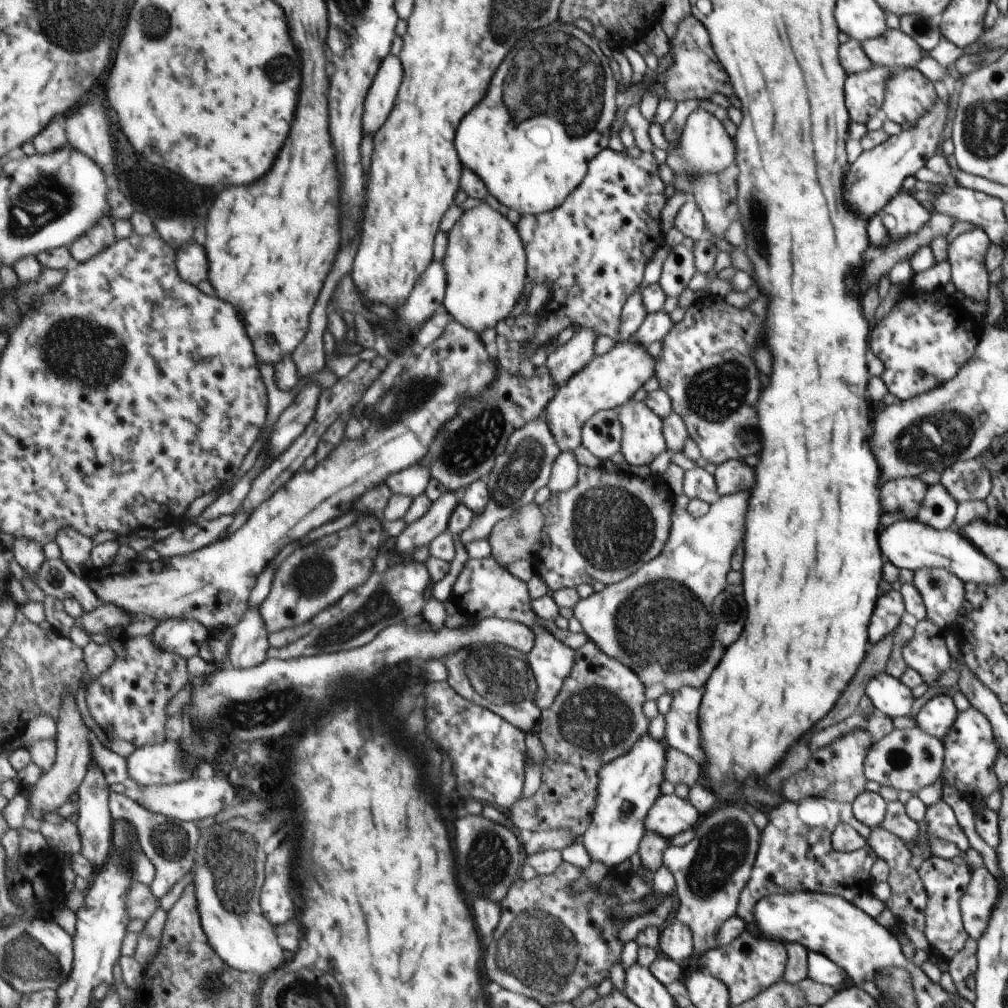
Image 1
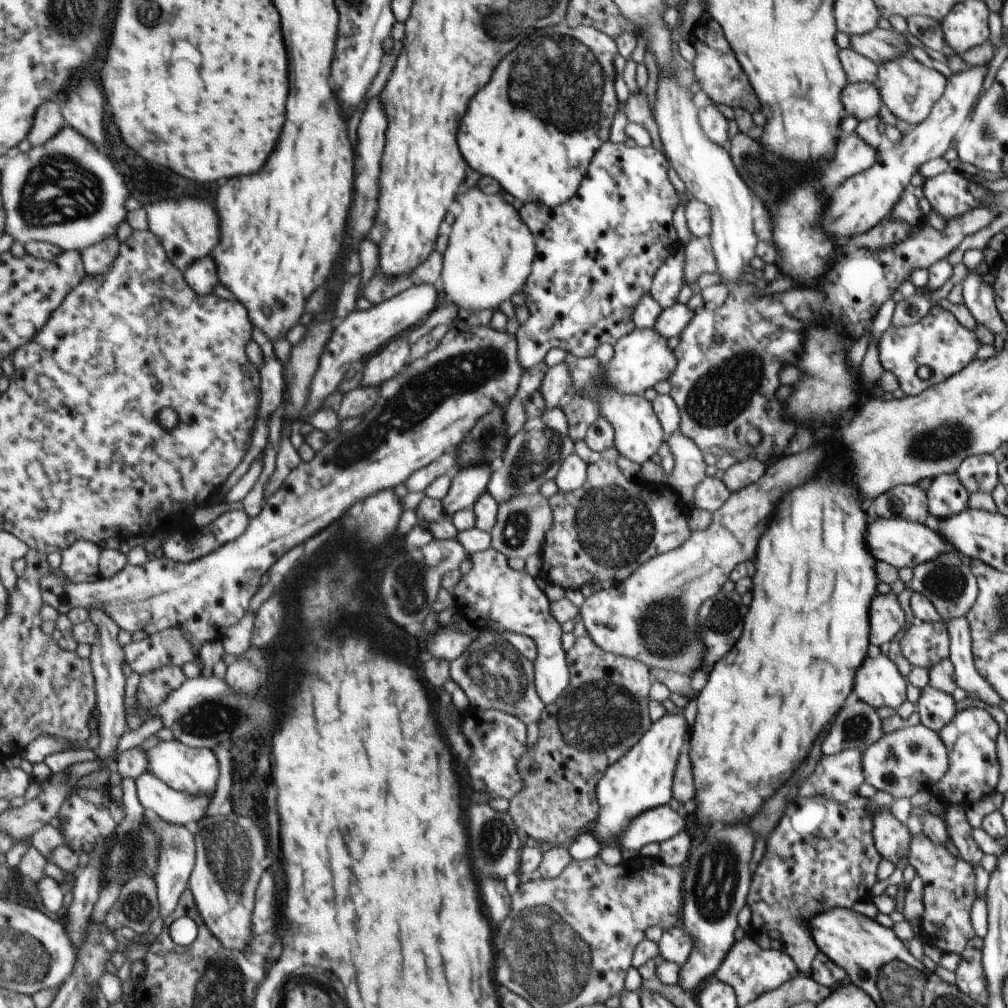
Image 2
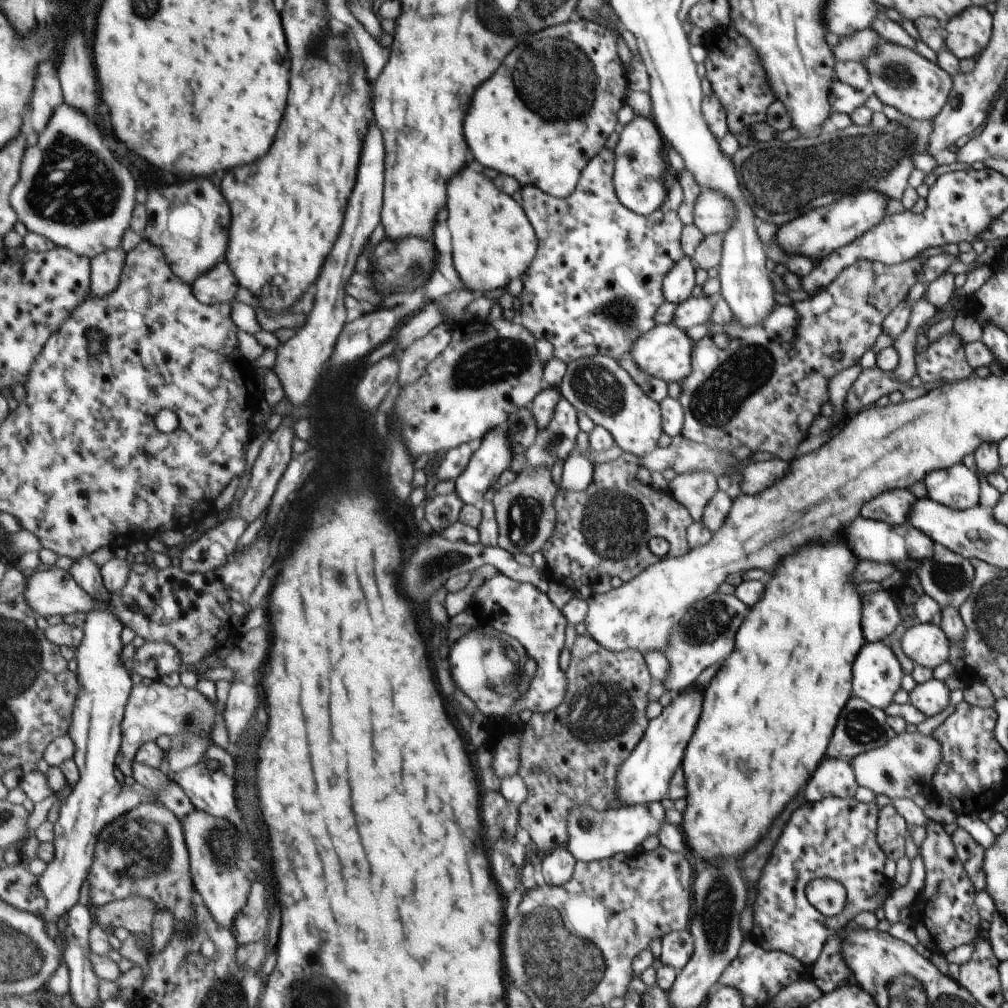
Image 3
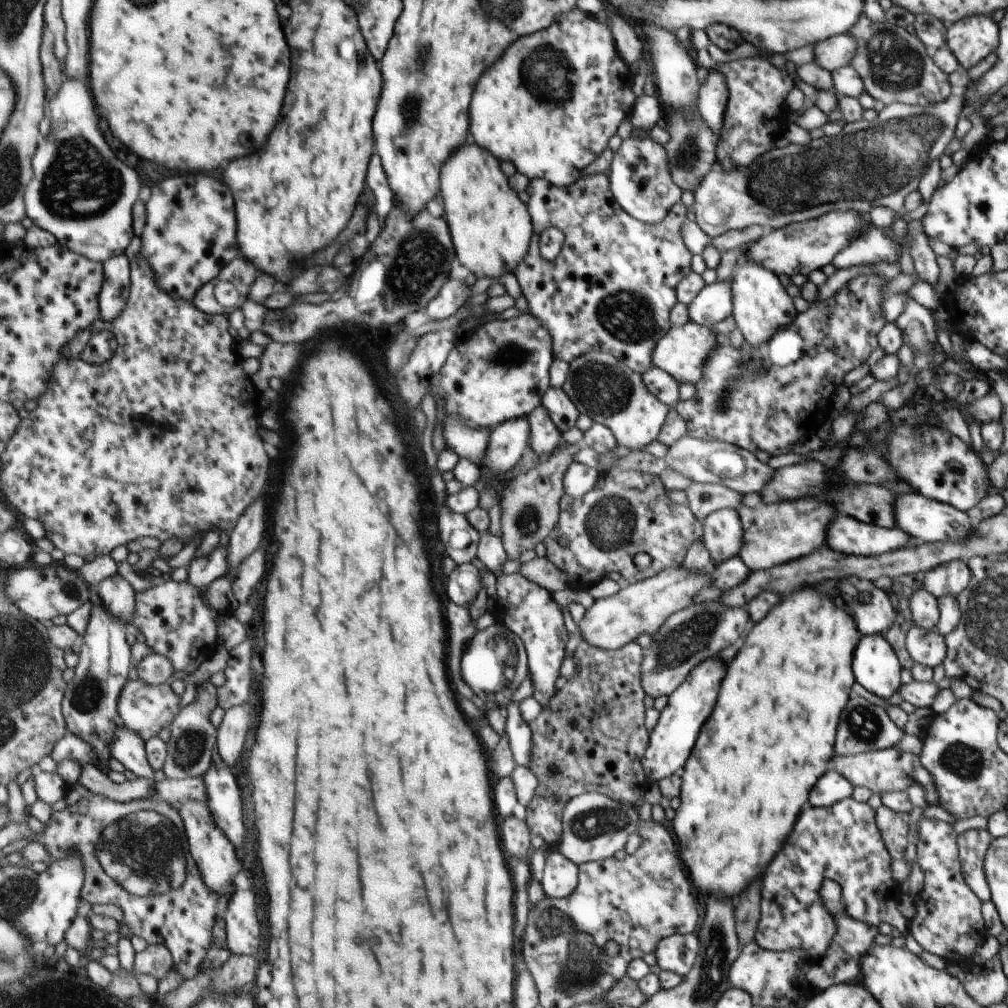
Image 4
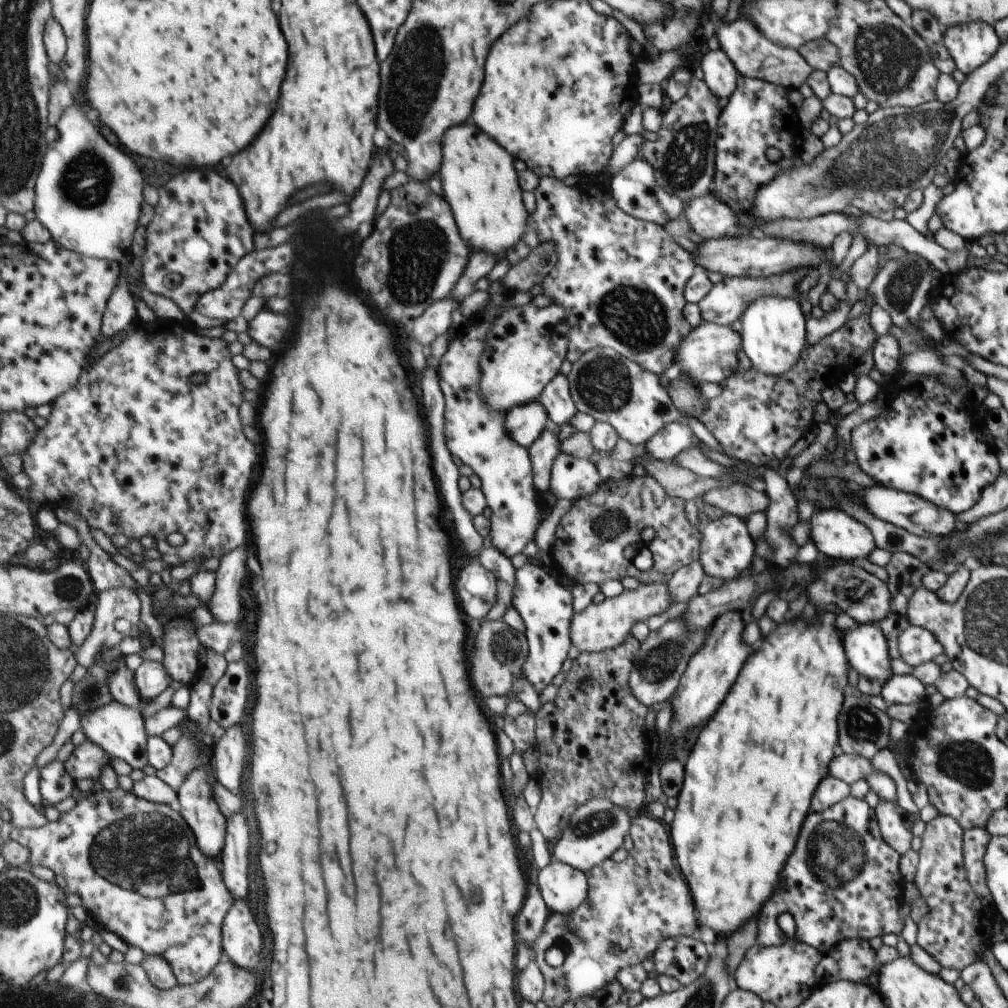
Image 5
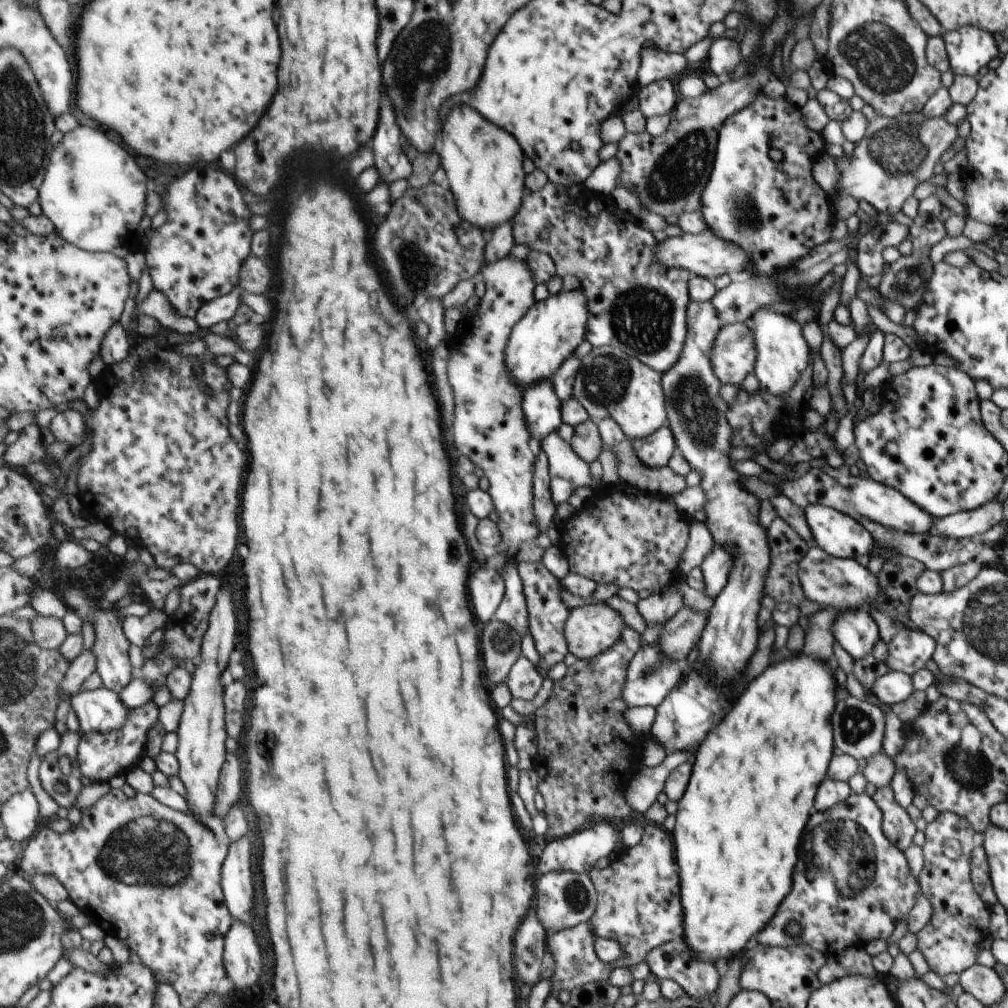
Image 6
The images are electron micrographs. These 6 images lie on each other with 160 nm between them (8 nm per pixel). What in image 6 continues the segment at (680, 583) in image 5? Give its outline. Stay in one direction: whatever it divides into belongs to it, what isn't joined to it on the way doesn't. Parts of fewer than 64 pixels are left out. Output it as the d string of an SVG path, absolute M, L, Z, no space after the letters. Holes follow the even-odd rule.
M669 587L659 593L653 593L645 599L640 599L635 605L643 617L647 627L657 626L667 622L683 607L681 594L675 587Z

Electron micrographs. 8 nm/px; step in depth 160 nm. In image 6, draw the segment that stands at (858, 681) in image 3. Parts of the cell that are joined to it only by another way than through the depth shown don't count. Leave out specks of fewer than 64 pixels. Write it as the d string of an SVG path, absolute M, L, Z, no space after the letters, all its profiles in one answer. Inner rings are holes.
M866 608L836 612L830 631L853 661L871 653L880 636L879 626Z

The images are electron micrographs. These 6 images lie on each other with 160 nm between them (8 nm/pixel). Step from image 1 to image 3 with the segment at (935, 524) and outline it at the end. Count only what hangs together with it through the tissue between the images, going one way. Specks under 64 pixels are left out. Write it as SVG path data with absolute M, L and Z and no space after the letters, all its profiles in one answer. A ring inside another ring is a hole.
M961 463L937 470L924 476L926 494L929 500L951 509L969 509L978 505L979 484L971 470Z

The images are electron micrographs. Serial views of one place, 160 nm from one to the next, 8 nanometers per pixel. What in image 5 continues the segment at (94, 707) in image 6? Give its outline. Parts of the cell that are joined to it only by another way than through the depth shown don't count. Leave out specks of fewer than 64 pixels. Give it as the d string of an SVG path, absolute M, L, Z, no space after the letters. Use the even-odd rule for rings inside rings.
M114 698L108 705L89 712L85 711L80 719L82 731L93 742L100 744L112 758L123 759L133 769L143 770L150 764L146 722L137 707L127 706Z

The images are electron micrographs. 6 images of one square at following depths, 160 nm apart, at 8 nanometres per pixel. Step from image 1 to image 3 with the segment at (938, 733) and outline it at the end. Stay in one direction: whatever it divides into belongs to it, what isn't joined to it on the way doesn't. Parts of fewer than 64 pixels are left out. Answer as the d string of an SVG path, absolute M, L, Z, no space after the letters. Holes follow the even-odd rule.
M931 679L923 684L916 684L915 688L908 693L909 703L929 718L948 706L949 693L944 682Z

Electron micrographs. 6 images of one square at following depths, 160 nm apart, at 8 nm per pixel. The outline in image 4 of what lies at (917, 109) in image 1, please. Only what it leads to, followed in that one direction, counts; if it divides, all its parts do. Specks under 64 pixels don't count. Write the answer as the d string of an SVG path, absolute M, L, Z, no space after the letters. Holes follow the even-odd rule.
M863 14L851 30L847 31L855 41L856 49L850 64L859 75L865 92L882 102L884 106L903 102L909 106L927 107L940 103L952 94L947 74L937 66L920 39L903 27L887 22L871 22Z

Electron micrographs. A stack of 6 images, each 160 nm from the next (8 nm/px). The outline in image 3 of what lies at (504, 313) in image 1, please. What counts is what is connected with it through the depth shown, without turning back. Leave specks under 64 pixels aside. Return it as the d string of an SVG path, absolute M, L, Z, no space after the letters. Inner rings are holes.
M465 168L449 184L449 228L453 246L453 266L476 296L495 290L502 292L515 280L523 278L532 266L539 248L536 229L523 204L519 204L481 173L481 168Z

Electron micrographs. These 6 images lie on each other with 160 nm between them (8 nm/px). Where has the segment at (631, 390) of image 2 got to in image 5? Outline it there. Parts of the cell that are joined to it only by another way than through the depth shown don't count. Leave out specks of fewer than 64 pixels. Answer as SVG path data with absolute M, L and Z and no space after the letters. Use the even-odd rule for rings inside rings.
M703 322L698 327L691 328L688 335L681 339L676 348L675 363L679 367L680 374L693 382L715 382L719 385L738 369L742 347L743 341L739 333L732 330L730 325Z

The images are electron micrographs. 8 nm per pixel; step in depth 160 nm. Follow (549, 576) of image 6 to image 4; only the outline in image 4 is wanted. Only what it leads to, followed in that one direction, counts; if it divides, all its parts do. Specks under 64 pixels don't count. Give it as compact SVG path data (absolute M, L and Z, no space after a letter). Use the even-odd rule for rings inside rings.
M517 571L497 578L497 603L491 611L499 622L507 625L518 634L525 643L528 652L530 678L534 686L533 696L541 706L548 705L548 700L555 692L555 680L562 664L563 650L568 632L563 627L561 607L551 599L551 593L537 583L531 582Z

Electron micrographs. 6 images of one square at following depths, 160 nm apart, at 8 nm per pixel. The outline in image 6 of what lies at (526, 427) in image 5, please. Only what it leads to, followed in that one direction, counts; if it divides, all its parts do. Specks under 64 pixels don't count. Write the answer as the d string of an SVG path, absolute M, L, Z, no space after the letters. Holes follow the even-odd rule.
M550 377L527 387L522 405L532 440L537 440L537 446L540 446L544 436L556 430L562 423L560 400L557 398Z

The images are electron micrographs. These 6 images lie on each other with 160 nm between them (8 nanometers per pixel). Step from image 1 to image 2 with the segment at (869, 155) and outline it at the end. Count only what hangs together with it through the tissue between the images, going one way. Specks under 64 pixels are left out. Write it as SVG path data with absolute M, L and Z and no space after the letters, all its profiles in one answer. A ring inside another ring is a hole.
M987 65L972 66L958 73L953 73L946 79L943 94L932 106L932 110L923 122L916 124L906 136L902 136L897 146L884 144L877 149L877 160L863 172L858 172L847 178L845 184L833 190L833 204L825 208L825 232L835 240L849 238L853 234L863 235L883 219L891 216L892 208L900 199L901 190L909 184L913 170L928 160L941 157L949 148L957 126L963 126L968 116L975 109L981 84L987 72Z

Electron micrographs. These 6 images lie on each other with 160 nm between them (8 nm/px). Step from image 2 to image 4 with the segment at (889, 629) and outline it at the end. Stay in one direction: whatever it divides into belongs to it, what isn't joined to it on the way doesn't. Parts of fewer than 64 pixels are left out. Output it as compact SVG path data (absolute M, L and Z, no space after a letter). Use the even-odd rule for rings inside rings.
M856 576L836 580L837 592L857 616L857 628L865 635L881 635L891 626L895 611L887 592L876 588L871 581ZM851 596L851 602L849 602Z

